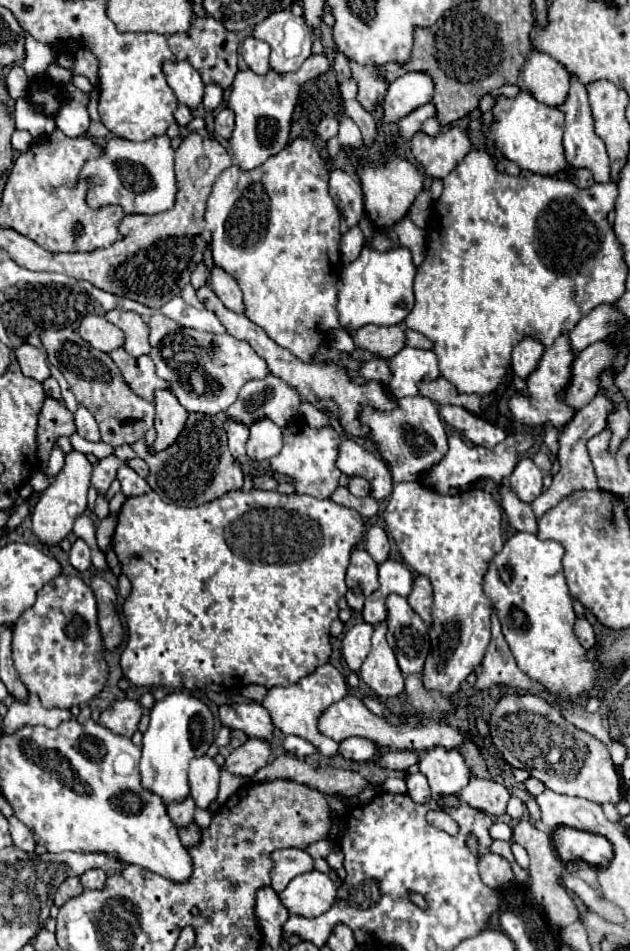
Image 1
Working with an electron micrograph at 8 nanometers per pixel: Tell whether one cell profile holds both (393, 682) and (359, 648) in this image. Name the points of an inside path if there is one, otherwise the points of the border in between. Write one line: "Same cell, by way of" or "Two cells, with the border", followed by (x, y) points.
Two cells, with the border (358, 674), (358, 672), (361, 670), (363, 661), (367, 658), (367, 655), (370, 653), (372, 647), (372, 636), (374, 626)

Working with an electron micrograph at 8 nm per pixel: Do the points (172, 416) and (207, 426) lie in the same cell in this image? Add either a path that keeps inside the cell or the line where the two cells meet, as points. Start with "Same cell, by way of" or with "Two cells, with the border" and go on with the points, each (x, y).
Two cells, with the border (151, 451), (153, 453), (164, 451), (177, 440), (177, 437), (179, 437), (186, 425), (188, 412)

